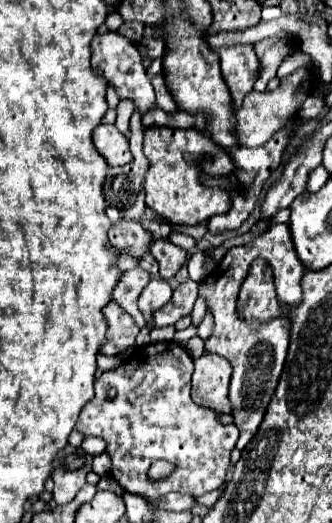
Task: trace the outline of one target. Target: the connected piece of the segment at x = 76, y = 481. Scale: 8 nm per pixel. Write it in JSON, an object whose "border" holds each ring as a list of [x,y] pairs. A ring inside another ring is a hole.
{"border":[[[65,445],[65,447],[55,455],[51,479],[53,479],[53,483],[55,483],[55,487],[53,487],[53,501],[55,501],[57,505],[69,503],[69,501],[77,495],[77,491],[85,485],[85,475],[91,471],[91,461],[93,461],[91,455],[83,453],[79,447],[71,447],[71,445]]]}

